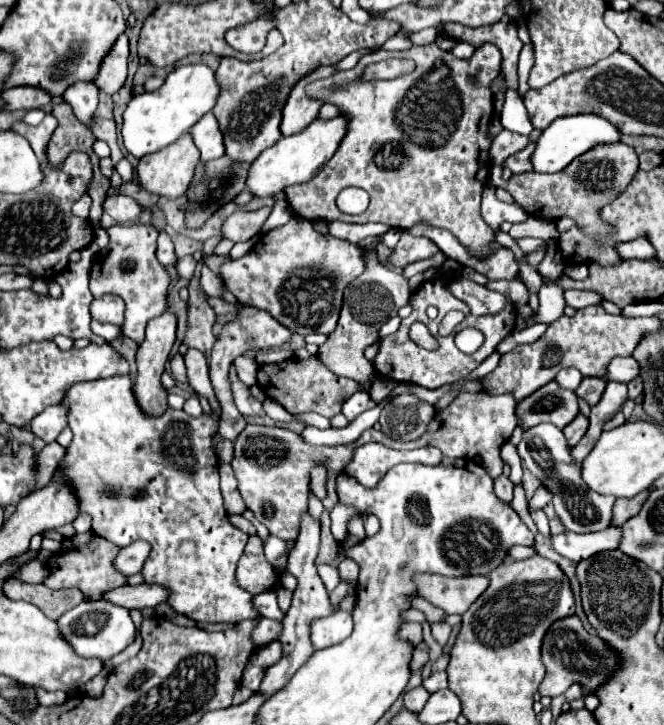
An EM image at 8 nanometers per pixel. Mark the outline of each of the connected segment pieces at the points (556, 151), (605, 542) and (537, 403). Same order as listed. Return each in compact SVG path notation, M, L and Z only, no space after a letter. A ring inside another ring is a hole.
M577 114L577 116L561 116L545 128L535 144L535 152L531 154L531 164L533 172L561 172L571 160L593 148L595 144L603 142L619 142L619 130L613 128L605 118L593 116L593 114Z
M607 528L601 532L589 532L589 534L577 534L577 532L561 532L551 534L553 550L573 562L585 560L597 552L613 550L617 548L617 540L621 538L621 528Z
M549 382L517 402L515 414L523 428L535 426L539 422L551 422L559 428L565 428L579 414L577 394L559 388L557 382Z

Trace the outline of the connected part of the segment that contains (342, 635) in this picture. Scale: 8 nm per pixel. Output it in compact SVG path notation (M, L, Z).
M335 612L325 618L315 618L309 626L311 642L315 650L329 648L341 640L345 640L353 630L353 620L349 612Z

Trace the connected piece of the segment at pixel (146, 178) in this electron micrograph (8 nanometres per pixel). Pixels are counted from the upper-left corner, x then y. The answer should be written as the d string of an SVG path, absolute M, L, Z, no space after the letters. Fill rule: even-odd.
M183 136L181 140L177 140L177 144L171 144L169 148L163 148L161 152L155 152L153 156L143 156L139 160L135 180L143 190L147 190L151 194L175 200L187 192L187 188L193 180L193 172L195 172L197 162L199 162L199 152L193 144L191 136Z

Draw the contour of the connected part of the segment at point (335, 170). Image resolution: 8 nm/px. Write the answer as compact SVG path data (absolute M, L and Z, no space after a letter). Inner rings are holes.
M427 44L427 46L413 46L409 50L403 50L401 54L403 58L415 60L417 68L411 74L399 76L395 80L375 80L375 82L359 80L359 74L367 64L385 60L385 50L379 50L363 56L359 64L351 70L345 72L339 70L329 78L321 78L307 84L305 94L309 98L329 102L339 108L339 112L347 118L347 132L341 138L333 158L309 182L285 188L287 202L291 210L305 220L327 220L327 222L341 220L355 224L383 222L399 230L405 230L419 220L429 220L429 224L447 228L451 234L455 234L459 242L469 248L473 256L485 258L491 254L489 242L493 242L493 232L483 222L479 214L479 204L491 168L489 162L491 140L487 138L487 126L493 116L493 92L489 90L489 84L501 70L501 52L497 50L495 44L483 44L473 52L469 60L459 60L453 58L453 54L441 50L437 44ZM469 76L477 76L475 88L469 84ZM333 84L347 84L347 88L333 92L331 90ZM347 186L359 186L367 190L367 194L371 196L369 208L359 216L345 214L335 204L339 192Z

